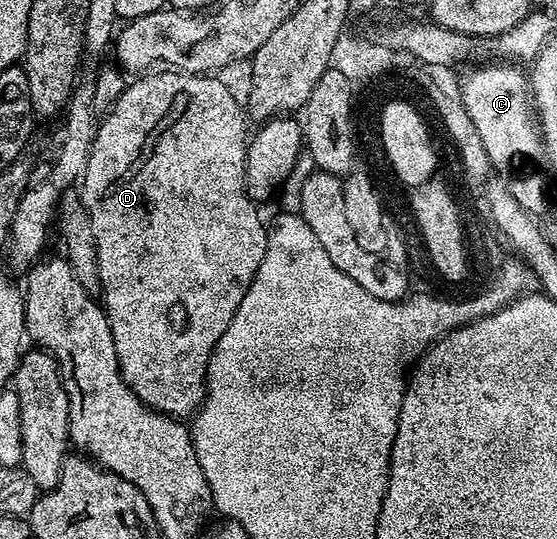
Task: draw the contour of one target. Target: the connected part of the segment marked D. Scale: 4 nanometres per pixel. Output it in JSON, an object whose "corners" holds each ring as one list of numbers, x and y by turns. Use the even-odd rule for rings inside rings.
{"corners":[[163,68,128,81,115,107,96,125,89,160,81,175,81,197,89,212,89,220,93,220,93,236,97,236,101,302,107,311,107,319,113,332,119,370,123,373,125,384,129,384,131,391,148,408,180,420,186,419,186,414,194,415,203,405,203,398,207,395,207,369,213,348,217,340,221,340,225,328,229,328,237,308,241,308,241,300,245,300,245,292,249,292,249,284,253,284,253,276,257,276,261,268,261,260,267,247,268,227,265,222,263,226,263,218,259,215,260,207,247,195,245,184,249,118,240,99,238,102,234,92,219,78,222,77,184,74]]}

